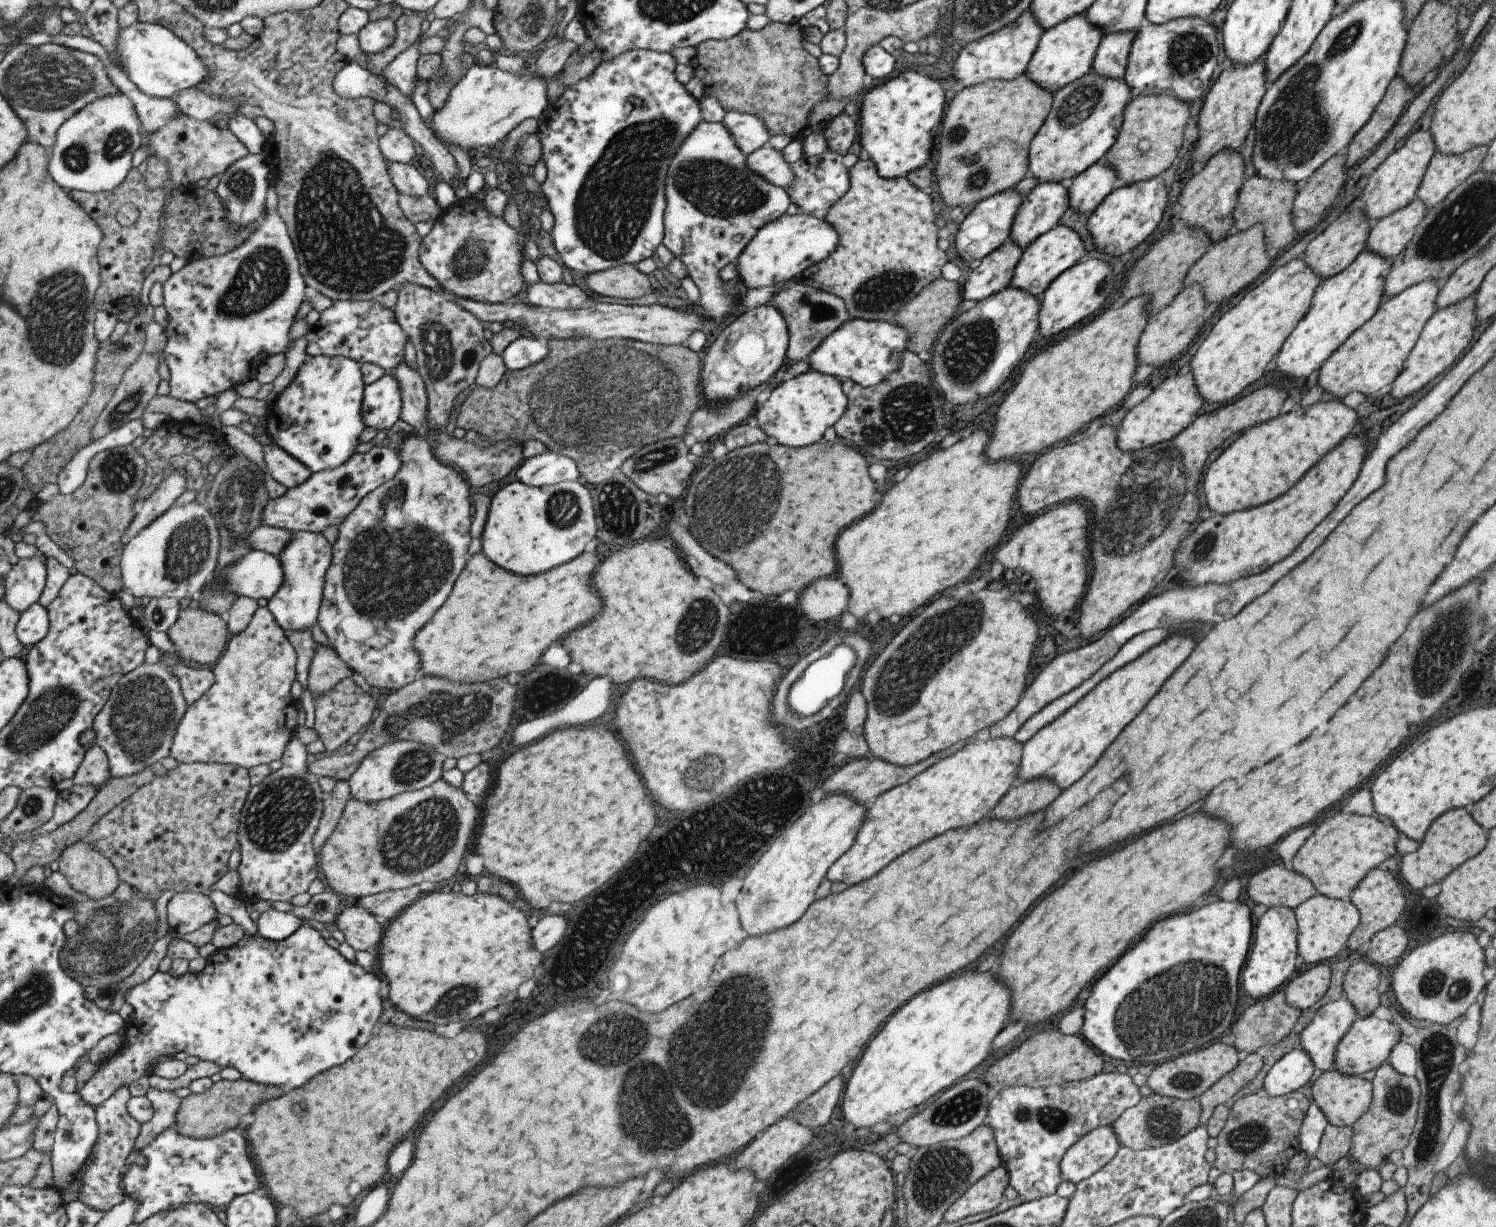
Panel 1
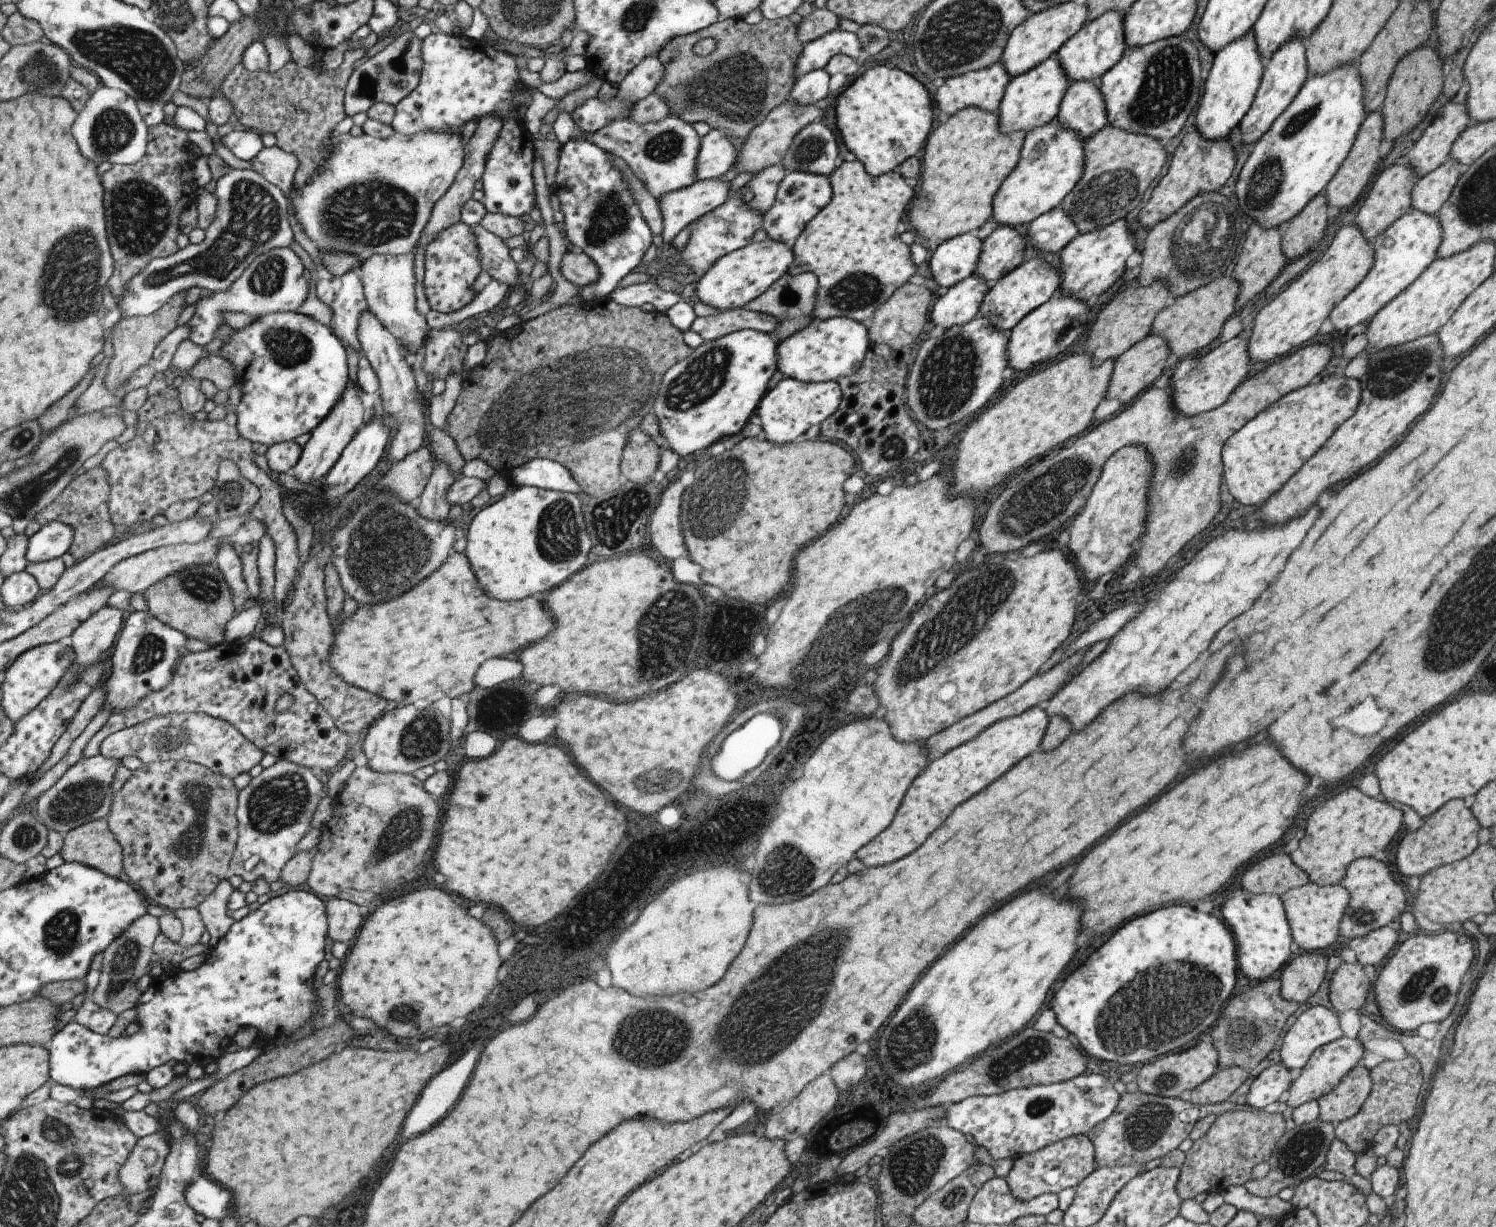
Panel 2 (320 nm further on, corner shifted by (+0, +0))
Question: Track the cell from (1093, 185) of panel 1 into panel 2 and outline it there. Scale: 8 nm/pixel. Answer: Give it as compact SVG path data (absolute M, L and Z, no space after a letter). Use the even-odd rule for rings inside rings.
M1059 206L1032 220L1026 228L1026 235L1035 250L1055 254L1078 235L1078 230Z

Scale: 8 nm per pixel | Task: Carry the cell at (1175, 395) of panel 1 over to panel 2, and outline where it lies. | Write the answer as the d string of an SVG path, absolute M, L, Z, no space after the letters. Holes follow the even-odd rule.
M1242 333L1229 341L1223 342L1201 356L1199 363L1187 376L1170 383L1172 403L1176 411L1191 416L1217 408L1239 386L1249 374L1249 366L1253 364L1248 353L1247 334Z

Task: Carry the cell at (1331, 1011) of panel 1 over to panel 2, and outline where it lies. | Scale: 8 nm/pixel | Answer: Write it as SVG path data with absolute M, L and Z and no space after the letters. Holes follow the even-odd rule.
M1319 1005L1310 1007L1285 1032L1279 1048L1279 1064L1296 1073L1316 1048L1341 1036L1335 1012Z

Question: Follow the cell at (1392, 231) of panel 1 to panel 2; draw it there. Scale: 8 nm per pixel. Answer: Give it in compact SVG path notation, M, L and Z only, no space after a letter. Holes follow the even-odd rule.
M1448 158L1434 171L1418 177L1410 192L1410 206L1420 213L1435 215L1449 198L1463 168Z

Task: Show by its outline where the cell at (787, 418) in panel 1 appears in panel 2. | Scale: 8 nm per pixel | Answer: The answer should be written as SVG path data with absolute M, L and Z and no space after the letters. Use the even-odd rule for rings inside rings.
M786 377L780 380L774 389L769 390L757 403L754 414L759 417L760 430L770 443L790 443L793 438L803 434L813 424L820 424L839 406L841 391L836 381L819 381L802 383L797 379Z

